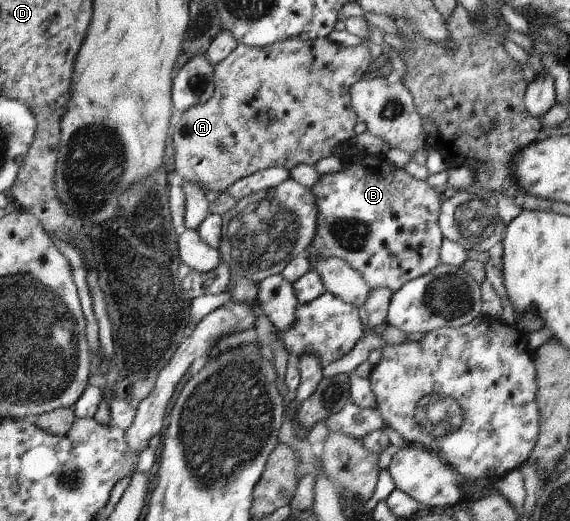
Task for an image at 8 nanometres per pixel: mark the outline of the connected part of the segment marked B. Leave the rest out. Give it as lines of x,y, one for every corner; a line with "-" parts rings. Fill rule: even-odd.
357,151
345,156
342,162
340,170
321,175
311,187
317,199
318,229
308,247
309,259
344,259
363,275
369,290
389,288
392,292
401,290
407,282
439,265
444,241
441,225
437,225
441,201
427,182
413,179
407,171
393,166
382,154

